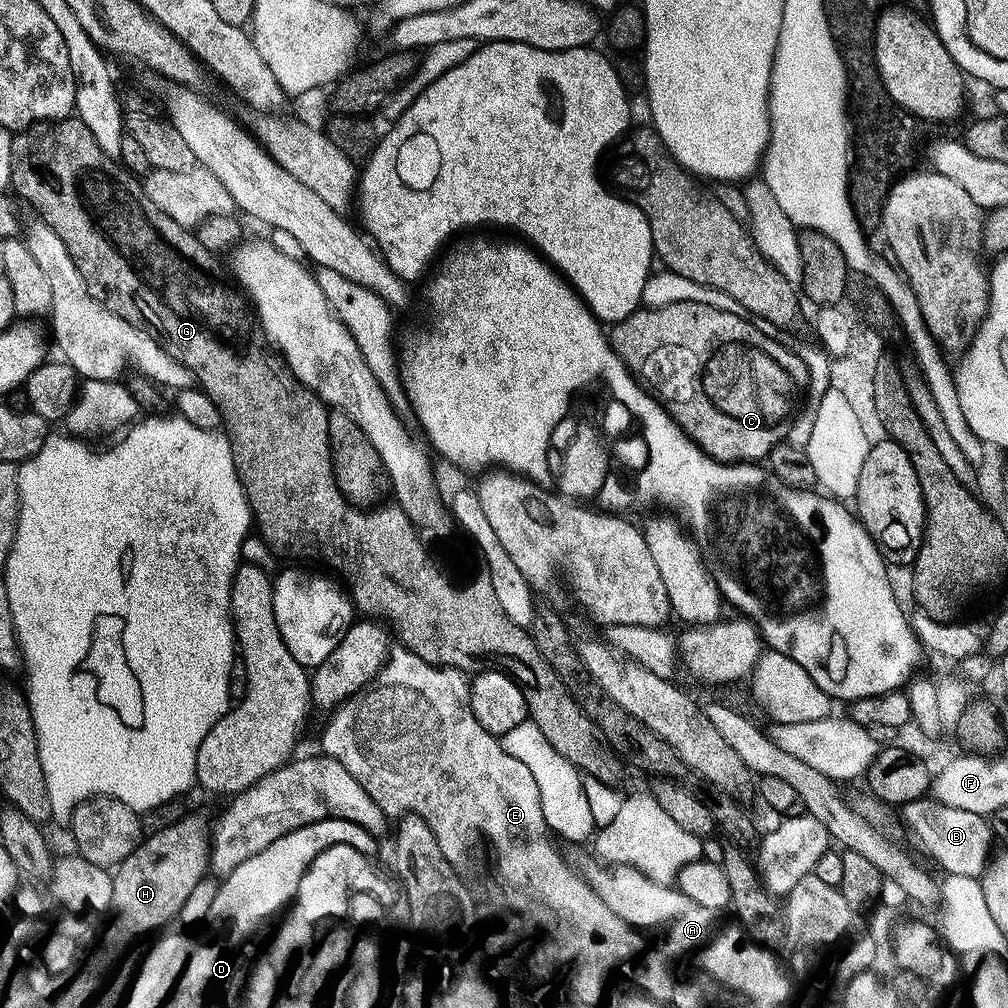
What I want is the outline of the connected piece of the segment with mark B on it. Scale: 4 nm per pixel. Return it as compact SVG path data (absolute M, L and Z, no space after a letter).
M930 796L901 805L902 820L917 842L944 868L949 875L979 879L988 863L994 845L993 832L987 817L973 814L970 810L946 806Z

